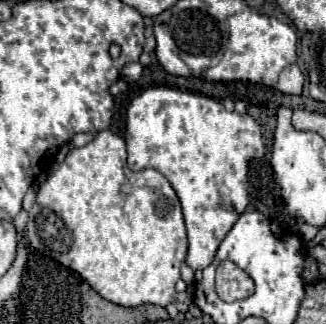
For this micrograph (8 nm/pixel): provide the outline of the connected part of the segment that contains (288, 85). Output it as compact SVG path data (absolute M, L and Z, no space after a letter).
M289 65L281 71L279 75L279 83L277 83L277 89L281 93L287 93L287 95L301 95L301 89L303 89L303 73L297 65Z

